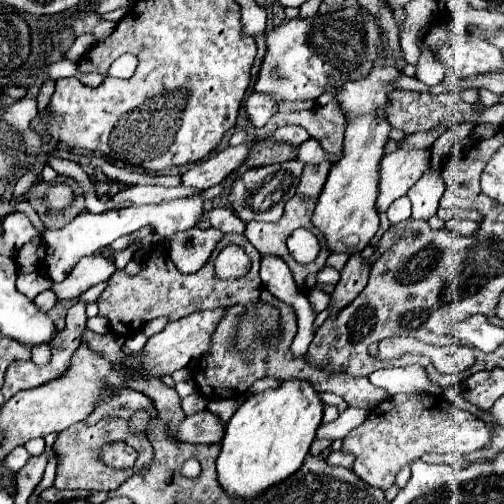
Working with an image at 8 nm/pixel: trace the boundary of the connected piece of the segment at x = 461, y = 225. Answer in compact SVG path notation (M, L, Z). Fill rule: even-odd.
M450 220L450 222L446 222L446 228L458 232L458 234L466 234L466 236L470 236L470 234L478 232L480 226L478 226L476 222L470 222L470 220Z

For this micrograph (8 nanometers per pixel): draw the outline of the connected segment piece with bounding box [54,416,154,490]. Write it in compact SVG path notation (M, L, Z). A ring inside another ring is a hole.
M106 418L100 420L96 426L86 426L82 422L62 430L54 442L54 452L58 456L58 468L56 468L56 486L58 488L84 488L84 490L116 490L124 480L128 480L134 472L148 466L148 460L152 460L152 446L148 440L138 440L136 436L130 436L128 422L122 418ZM110 442L124 442L130 444L138 452L136 466L126 472L114 472L112 468L106 468L104 464L98 464L98 444Z

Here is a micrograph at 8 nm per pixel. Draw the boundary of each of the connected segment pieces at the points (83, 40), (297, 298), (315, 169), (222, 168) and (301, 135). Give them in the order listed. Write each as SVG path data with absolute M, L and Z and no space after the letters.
M82 34L76 38L76 42L70 46L70 50L66 52L66 60L72 60L72 62L78 62L92 46L96 44L96 36L94 34Z
M262 258L260 276L268 292L272 292L278 300L290 304L298 316L298 334L292 342L292 354L296 358L302 358L308 350L308 344L314 338L312 322L316 318L308 298L304 292L298 290L290 268L280 258Z
M322 162L322 164L316 164L316 166L306 166L296 194L302 196L302 198L318 198L324 182L328 178L330 166L332 166L332 162Z
M254 142L240 144L234 148L224 148L222 152L212 154L208 160L194 164L188 172L182 174L182 186L206 190L224 182L236 168L240 168L246 162L246 156L250 154L252 146Z
M284 126L284 128L278 128L272 136L276 140L280 140L280 142L292 142L292 144L302 144L302 142L306 142L310 138L308 132L302 126Z

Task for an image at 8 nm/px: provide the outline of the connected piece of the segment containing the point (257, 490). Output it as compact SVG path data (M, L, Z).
M282 382L280 388L250 396L226 426L218 454L218 482L230 498L250 500L292 476L304 462L316 430L322 422L322 408L316 390L308 382Z

